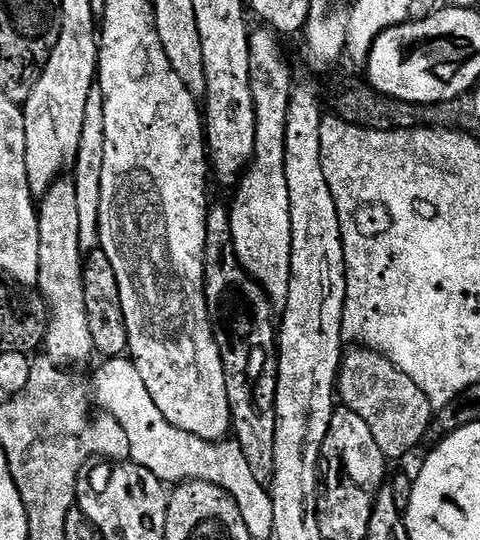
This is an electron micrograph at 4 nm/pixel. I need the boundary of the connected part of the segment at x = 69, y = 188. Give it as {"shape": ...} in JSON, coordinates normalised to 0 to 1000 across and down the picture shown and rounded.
{"shape":[[[115,335],[110,346],[85,365],[79,385],[83,419],[83,507],[77,539],[102,578],[100,622],[106,650],[133,670],[179,667],[198,657],[192,617],[183,611],[183,581],[175,567],[179,539],[171,520],[175,472],[165,454],[165,398],[160,352],[154,339]]]}

